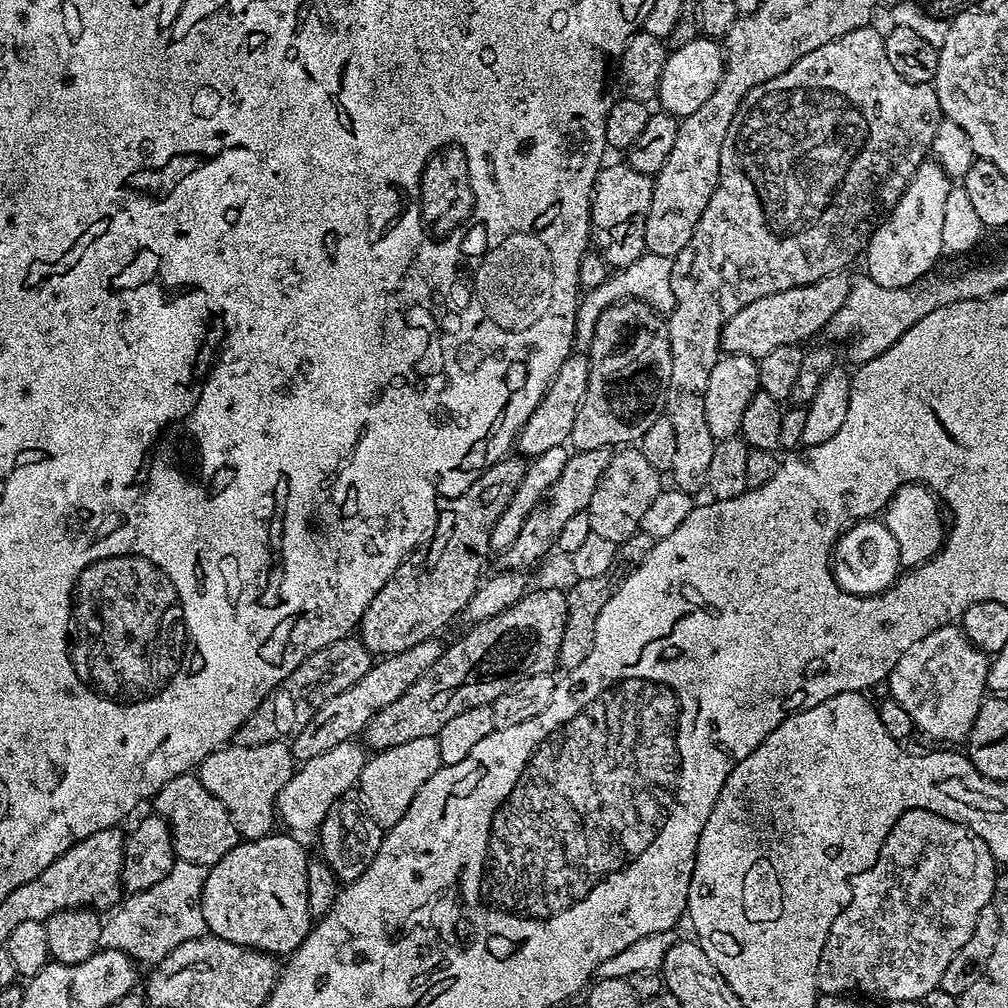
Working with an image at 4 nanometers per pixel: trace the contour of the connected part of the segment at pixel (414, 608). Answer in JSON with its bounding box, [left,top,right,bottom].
[358,458,525,658]

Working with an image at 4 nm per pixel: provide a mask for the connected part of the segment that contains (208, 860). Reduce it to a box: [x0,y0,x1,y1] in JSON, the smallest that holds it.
[152,774,240,868]

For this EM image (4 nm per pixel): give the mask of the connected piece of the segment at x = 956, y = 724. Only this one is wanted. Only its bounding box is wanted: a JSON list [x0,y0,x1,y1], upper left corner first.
[886,626,989,734]

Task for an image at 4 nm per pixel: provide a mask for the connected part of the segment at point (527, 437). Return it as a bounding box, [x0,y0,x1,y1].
[514,354,588,458]

